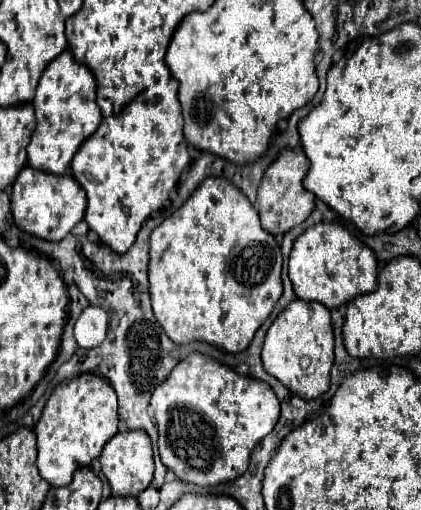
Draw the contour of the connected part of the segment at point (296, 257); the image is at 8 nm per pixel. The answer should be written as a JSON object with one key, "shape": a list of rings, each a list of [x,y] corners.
{"shape":[[[320,222],[310,226],[296,238],[290,252],[288,276],[300,300],[338,308],[342,304],[348,304],[356,296],[376,290],[378,262],[376,254],[372,254],[372,250],[356,236],[352,236],[344,226]]]}

